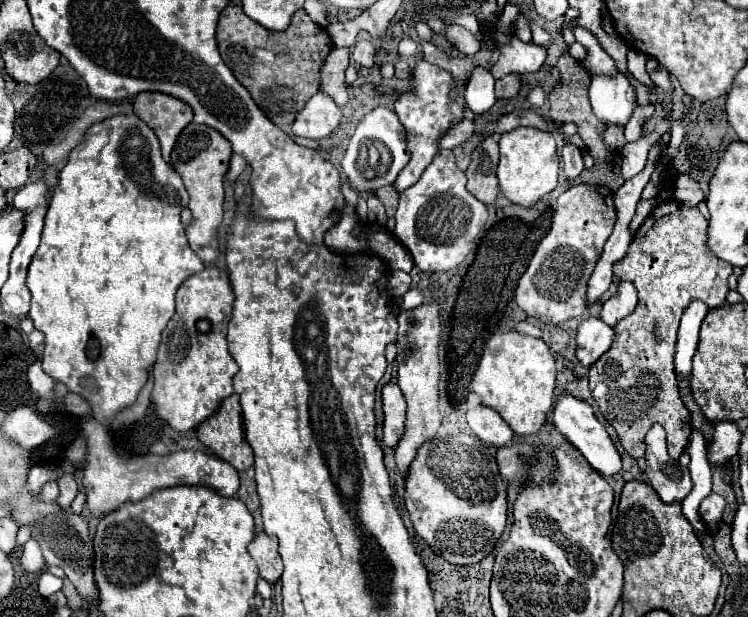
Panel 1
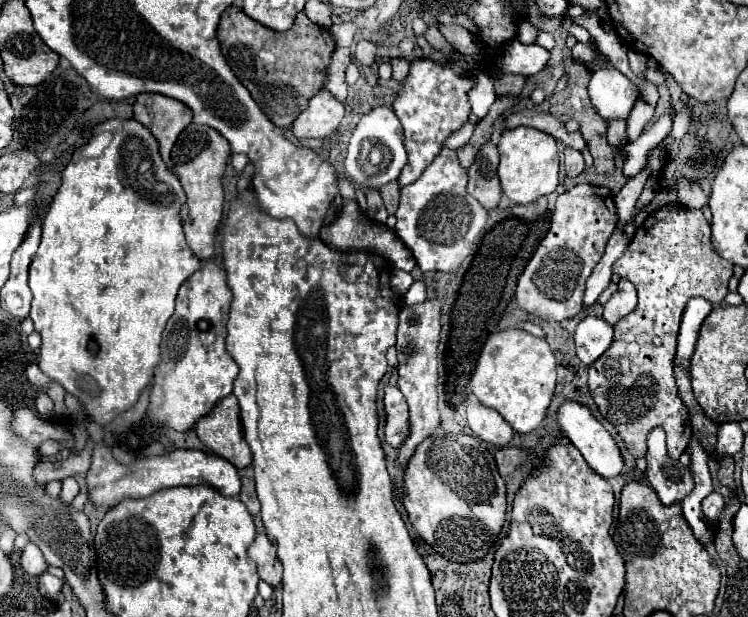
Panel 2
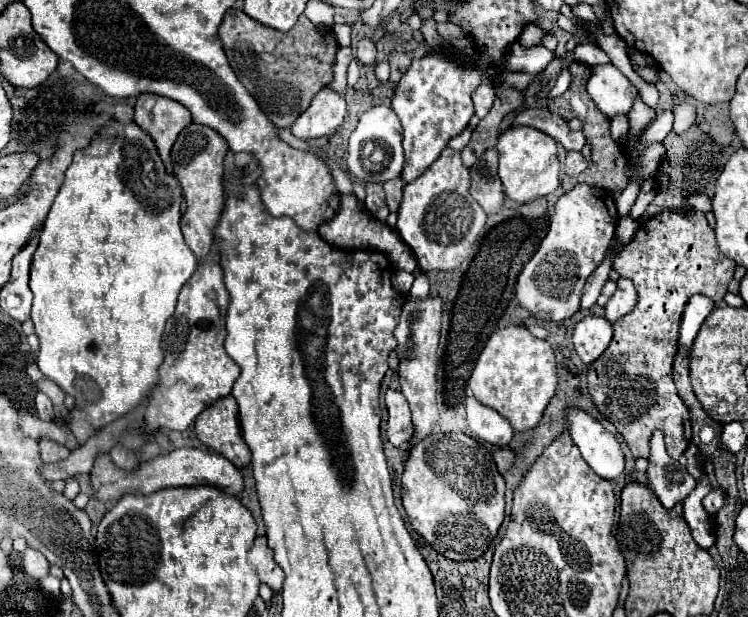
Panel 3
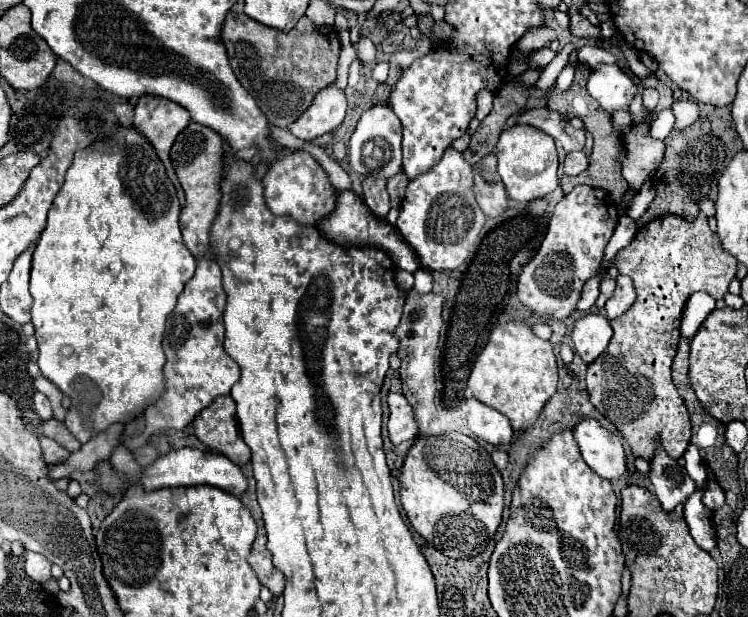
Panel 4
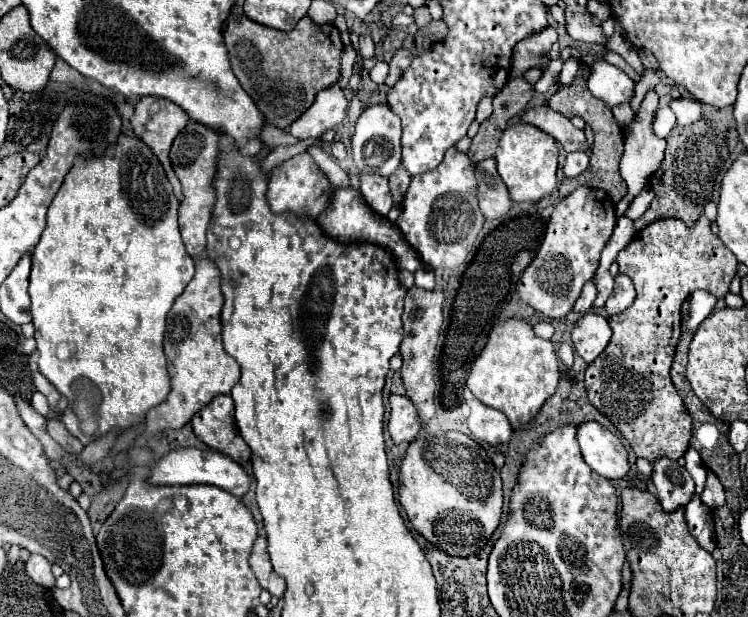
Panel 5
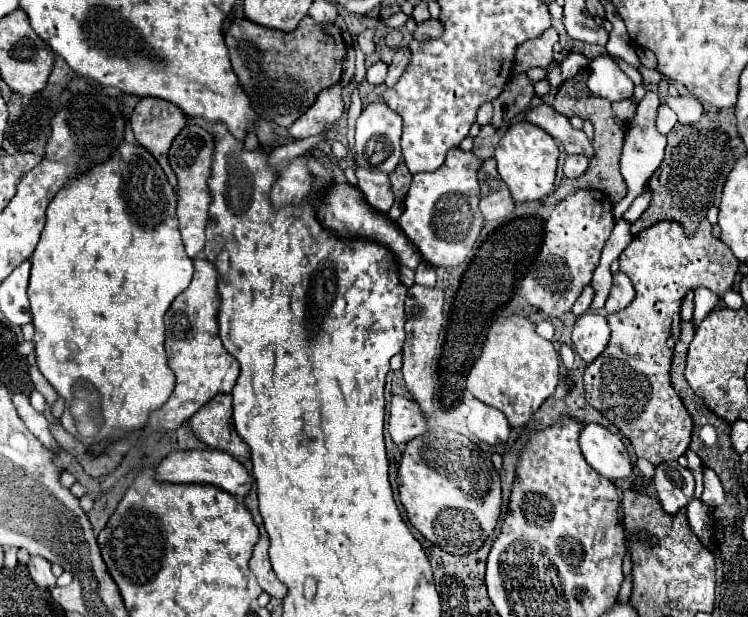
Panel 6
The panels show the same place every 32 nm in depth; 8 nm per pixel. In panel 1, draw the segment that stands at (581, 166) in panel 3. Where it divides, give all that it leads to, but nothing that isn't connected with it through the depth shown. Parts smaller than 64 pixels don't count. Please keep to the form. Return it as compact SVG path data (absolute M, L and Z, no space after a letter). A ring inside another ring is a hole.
M566 142L562 146L562 162L564 162L564 172L566 172L568 180L574 180L584 170L582 152L580 152L580 148L576 148L570 142Z

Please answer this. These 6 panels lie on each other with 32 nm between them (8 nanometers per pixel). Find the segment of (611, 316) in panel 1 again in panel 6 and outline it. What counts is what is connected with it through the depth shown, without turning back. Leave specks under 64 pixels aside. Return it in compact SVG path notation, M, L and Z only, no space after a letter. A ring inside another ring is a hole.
M618 272L614 274L614 284L612 284L612 292L606 300L606 310L608 314L614 314L614 312L620 312L624 310L632 300L634 300L634 286L630 282L630 278L624 274L624 272Z

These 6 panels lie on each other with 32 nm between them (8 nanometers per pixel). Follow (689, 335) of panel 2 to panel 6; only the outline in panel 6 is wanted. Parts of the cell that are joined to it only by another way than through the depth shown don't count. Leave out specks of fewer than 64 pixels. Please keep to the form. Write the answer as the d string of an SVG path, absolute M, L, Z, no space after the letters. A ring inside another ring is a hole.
M696 288L694 292L694 314L692 314L692 324L698 326L716 306L718 296L714 296L710 290L706 288Z

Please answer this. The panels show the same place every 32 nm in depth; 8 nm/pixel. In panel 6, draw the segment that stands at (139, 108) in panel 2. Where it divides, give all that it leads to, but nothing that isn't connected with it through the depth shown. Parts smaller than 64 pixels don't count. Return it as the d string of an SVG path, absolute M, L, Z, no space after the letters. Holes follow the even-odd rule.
M140 98L130 118L130 126L134 130L134 138L156 156L178 196L178 180L168 164L168 148L186 126L186 114L168 100Z

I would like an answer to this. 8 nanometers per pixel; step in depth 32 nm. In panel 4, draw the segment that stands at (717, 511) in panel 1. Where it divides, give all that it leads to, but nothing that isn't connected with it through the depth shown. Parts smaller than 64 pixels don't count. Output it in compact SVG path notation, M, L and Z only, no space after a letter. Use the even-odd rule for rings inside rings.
M708 482L708 488L706 488L706 494L704 494L704 498L702 498L702 502L704 502L704 506L708 508L708 510L718 510L722 504L724 504L724 490L716 484L716 482Z

